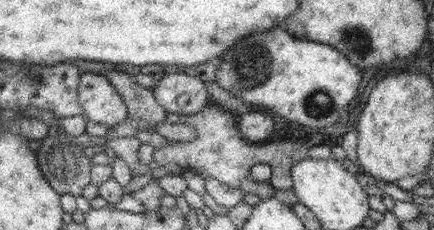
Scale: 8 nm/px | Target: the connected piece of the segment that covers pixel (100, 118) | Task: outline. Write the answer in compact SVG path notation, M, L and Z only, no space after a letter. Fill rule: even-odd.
M82 74L77 96L85 118L111 130L129 116L127 103L104 75Z

